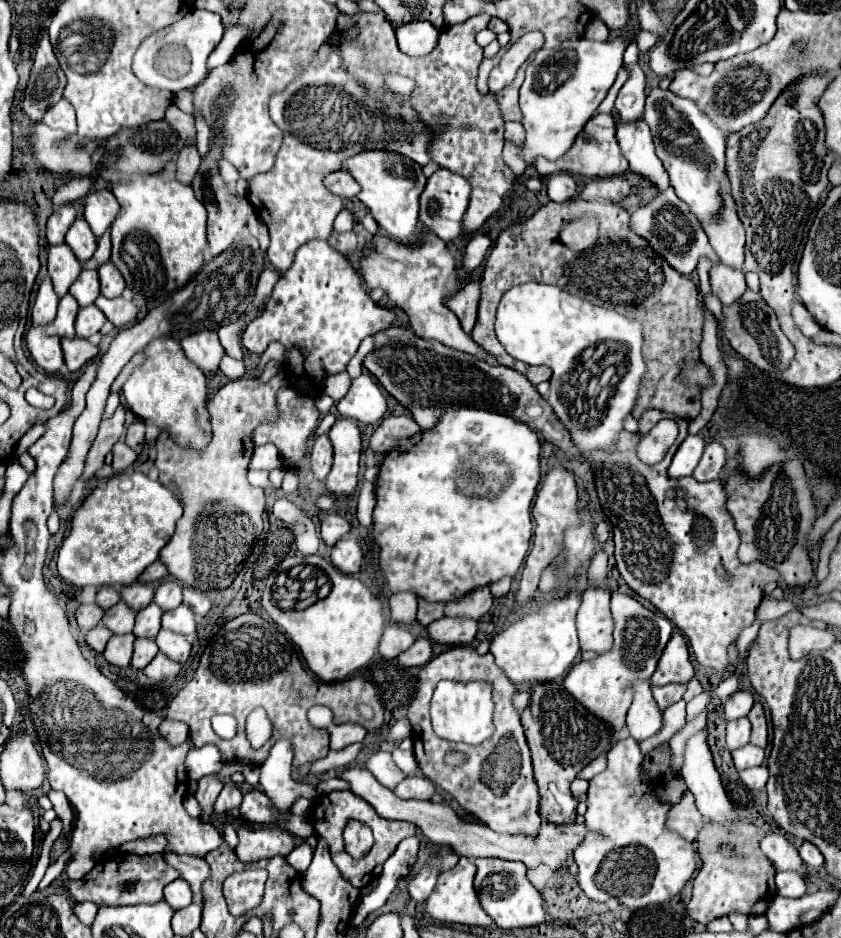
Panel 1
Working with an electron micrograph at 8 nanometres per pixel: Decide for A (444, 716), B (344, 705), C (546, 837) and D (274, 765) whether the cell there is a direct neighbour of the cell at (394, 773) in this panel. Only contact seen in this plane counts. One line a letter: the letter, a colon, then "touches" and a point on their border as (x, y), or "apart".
A: apart
B: apart
C: touches (377, 779)
D: apart

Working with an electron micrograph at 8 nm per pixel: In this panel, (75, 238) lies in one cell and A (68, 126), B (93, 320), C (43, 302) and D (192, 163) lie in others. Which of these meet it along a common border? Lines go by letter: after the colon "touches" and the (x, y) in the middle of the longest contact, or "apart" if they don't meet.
A: apart
B: apart
C: apart
D: apart

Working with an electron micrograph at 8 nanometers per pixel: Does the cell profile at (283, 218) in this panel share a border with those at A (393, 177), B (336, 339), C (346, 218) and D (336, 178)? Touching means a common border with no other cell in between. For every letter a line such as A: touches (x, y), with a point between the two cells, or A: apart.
A: touches (383, 149)
B: touches (297, 250)
C: touches (337, 215)
D: touches (329, 190)

